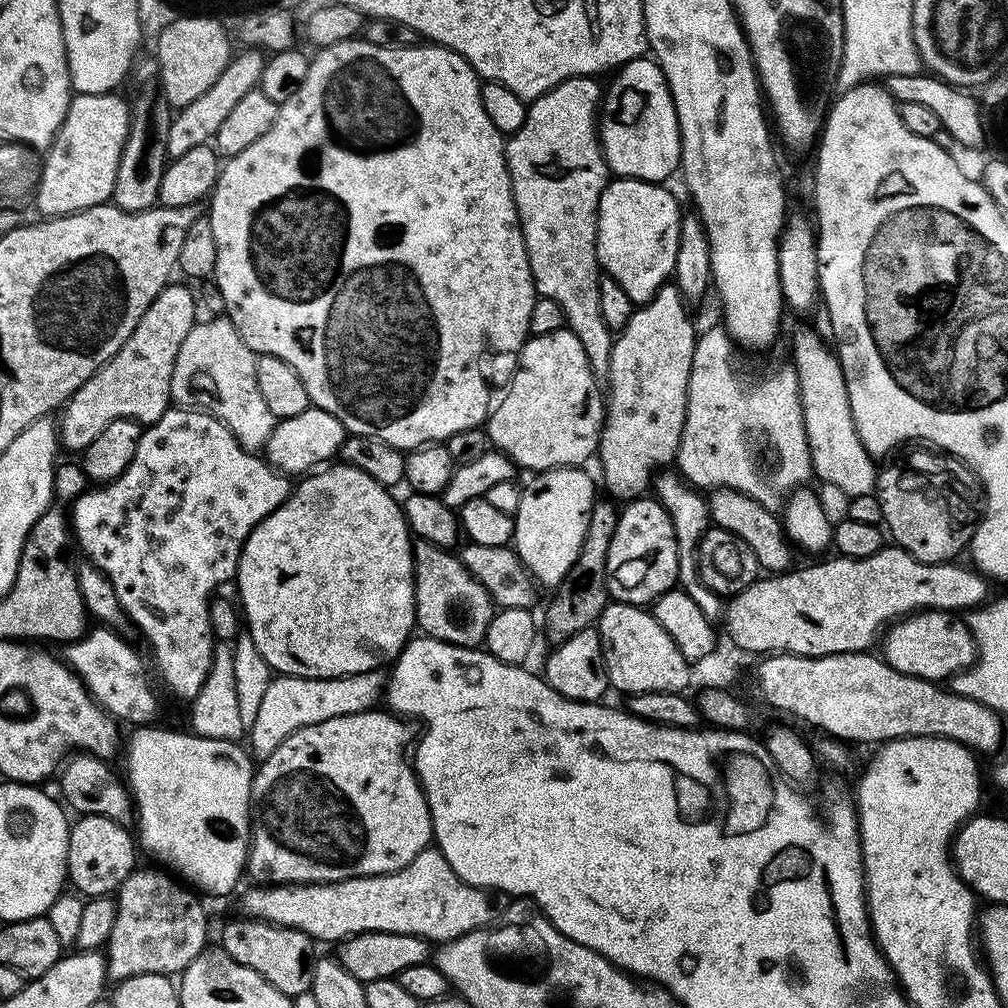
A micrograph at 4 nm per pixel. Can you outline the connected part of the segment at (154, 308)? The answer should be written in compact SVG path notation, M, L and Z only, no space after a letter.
M170 282L161 290L158 298L154 298L154 302L146 310L146 314L142 314L134 334L130 334L130 338L120 347L118 354L111 356L63 405L58 416L58 440L63 447L65 444L70 451L76 454L83 453L84 449L90 446L90 442L94 442L94 438L102 434L106 426L110 426L110 422L135 420L137 424L147 426L158 422L158 418L162 418L164 411L170 407L174 362L178 358L178 350L182 350L182 341L185 340L186 334L190 334L190 330L198 322L197 297L196 300L192 297L187 283L184 283L185 285L176 283Z

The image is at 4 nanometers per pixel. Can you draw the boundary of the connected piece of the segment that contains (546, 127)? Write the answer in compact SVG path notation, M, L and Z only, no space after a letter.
M592 74L566 78L566 82L554 86L546 94L542 94L537 98L537 100L531 101L531 103L528 104L526 122L522 122L522 126L518 126L518 130L507 137L504 145L504 157L508 163L508 173L510 174L512 193L514 194L514 206L516 207L518 218L520 219L520 229L522 230L524 241L526 242L526 254L530 262L532 280L536 283L537 293L545 300L558 302L558 306L564 315L566 327L575 334L578 338L578 342L582 342L582 350L586 350L586 358L590 362L592 373L598 378L604 378L608 375L608 363L610 362L610 354L612 353L614 333L606 326L606 322L602 322L602 305L598 303L598 282L602 275L602 269L596 257L596 211L600 205L600 199L604 193L604 188L610 182L610 173L608 171L608 163L604 161L604 151L600 149L598 113L602 108L602 84L600 88L600 84L596 80L599 79Z

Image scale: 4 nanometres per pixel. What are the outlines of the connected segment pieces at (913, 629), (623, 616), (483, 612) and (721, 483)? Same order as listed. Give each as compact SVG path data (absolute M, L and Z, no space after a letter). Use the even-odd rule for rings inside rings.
M924 610L897 619L883 633L882 644L883 640L883 660L894 670L923 680L944 682L947 676L952 676L963 668L971 669L978 660L977 637L968 631L967 623L959 615L950 612Z
M609 602L598 621L602 642L602 654L606 662L608 683L613 689L631 694L633 692L679 692L692 680L693 665L682 658L674 638L658 626L651 611L635 604Z
M417 539L412 549L412 573L416 583L416 622L419 631L434 640L463 648L480 648L492 615L498 611L492 595L466 570L459 555L429 540Z
M717 326L709 332L699 333L694 362L688 383L688 409L680 446L676 451L675 463L680 464L678 472L689 485L700 490L729 488L738 490L754 502L773 510L783 509L793 492L803 489L808 479L812 480L811 448L807 442L803 418L803 404L800 401L799 378L796 369L786 362L781 368L772 368L757 380L747 380L736 369L737 345L723 327ZM763 448L772 451L772 476L756 461L756 452Z

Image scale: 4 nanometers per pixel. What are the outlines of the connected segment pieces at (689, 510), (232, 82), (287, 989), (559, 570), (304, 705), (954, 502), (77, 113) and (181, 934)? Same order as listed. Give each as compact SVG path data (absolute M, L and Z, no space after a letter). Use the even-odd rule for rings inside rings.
M672 470L661 471L655 477L654 496L670 514L670 522L674 522L674 538L678 542L678 584L686 594L690 594L690 598L694 598L694 603L702 610L702 614L706 614L708 620L716 622L723 617L726 604L720 593L710 590L710 586L706 586L700 580L700 567L696 561L696 548L710 527L708 502L695 487L685 483L675 471L668 471Z
M260 50L240 51L237 51L229 60L226 70L222 70L218 82L214 82L214 86L210 86L210 90L206 90L206 94L194 98L194 102L190 102L173 115L170 122L170 134L166 134L166 150L169 157L181 156L186 154L186 150L194 150L194 146L202 146L215 141L218 126L222 126L222 121L228 117L230 110L234 110L234 105L245 94L257 91L260 75L264 69L265 53Z
M239 919L230 921L221 930L219 947L230 954L234 962L254 970L254 974L270 982L274 990L293 998L307 997L312 991L312 975L318 959L317 941L297 928L267 924L264 920Z
M583 467L551 468L549 472L542 472L531 477L532 481L523 485L518 502L518 510L514 517L512 529L512 544L519 560L524 564L529 576L537 585L545 584L548 590L555 589L566 578L570 566L578 558L578 550L582 550L582 538L586 534L586 526L590 518L592 503L598 499L598 492L592 485L590 477L584 473Z
M379 671L363 672L353 676L339 676L338 678L318 678L317 680L308 680L304 676L282 676L273 675L270 686L266 686L266 695L258 709L258 714L254 718L254 726L247 729L246 736L252 743L250 752L253 757L263 758L274 754L274 750L290 734L302 730L306 726L314 726L318 722L326 722L330 718L342 718L346 714L358 714L366 712L377 707L381 703L382 697L386 692L385 677L380 677Z
M936 450L924 451L928 452L912 452L897 464L881 467L874 495L882 506L887 535L899 547L915 560L946 564L971 545L982 515L982 488L964 461Z
M115 91L76 94L68 103L66 118L42 160L40 185L34 201L34 208L40 211L41 217L65 216L111 201L114 178L118 178L118 162L132 121L129 101L116 95L120 94Z
M133 869L117 889L114 929L106 945L111 981L144 973L183 973L207 947L208 918L201 897L165 871L159 871Z

